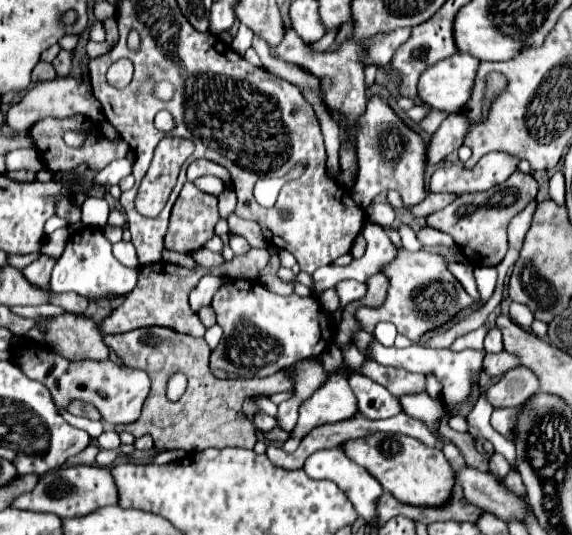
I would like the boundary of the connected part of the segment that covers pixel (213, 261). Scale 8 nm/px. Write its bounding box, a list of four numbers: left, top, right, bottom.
[188,247,224,267]

